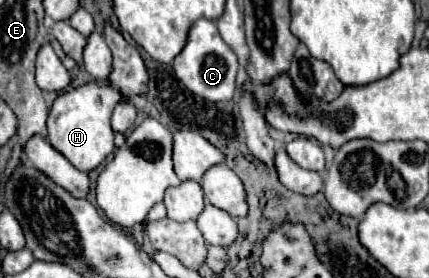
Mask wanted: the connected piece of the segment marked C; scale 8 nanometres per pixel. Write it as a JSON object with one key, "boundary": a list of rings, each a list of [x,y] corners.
{"boundary":[[[198,18],[188,32],[186,46],[174,58],[172,66],[174,66],[178,80],[196,96],[202,96],[204,100],[210,100],[210,102],[232,100],[234,90],[236,90],[238,56],[234,54],[234,50],[230,50],[230,46],[226,46],[226,42],[222,42],[216,22],[212,22],[208,18]]]}

